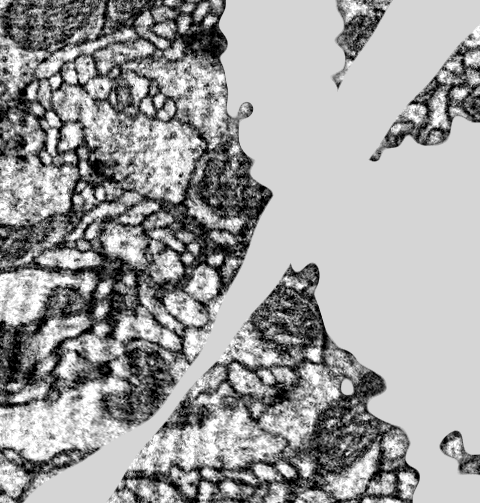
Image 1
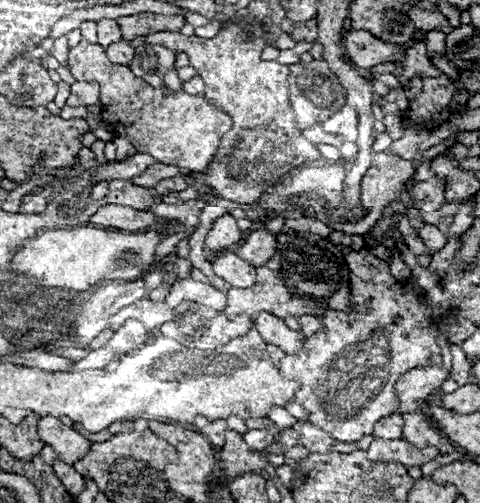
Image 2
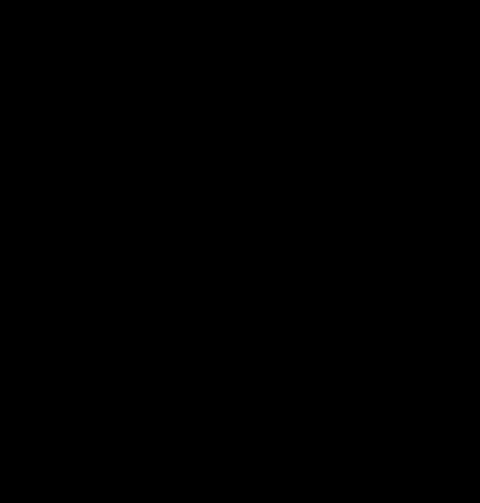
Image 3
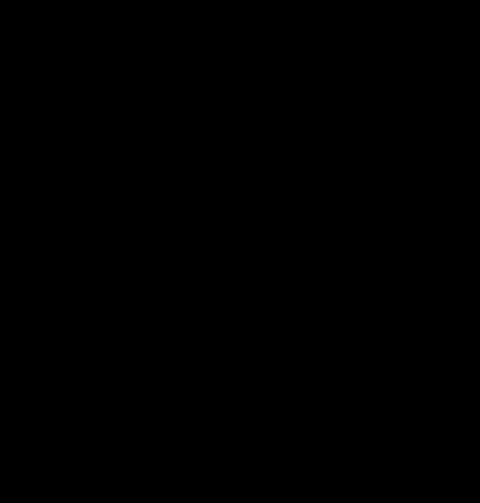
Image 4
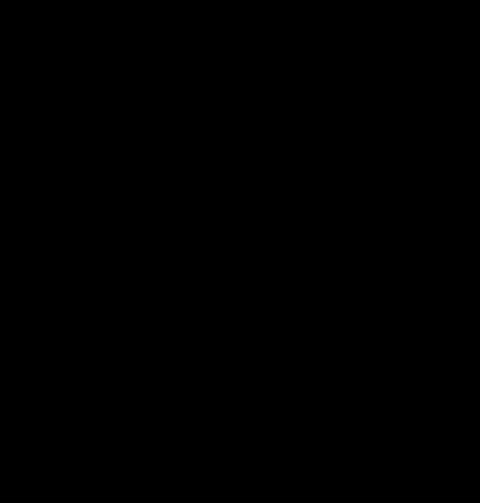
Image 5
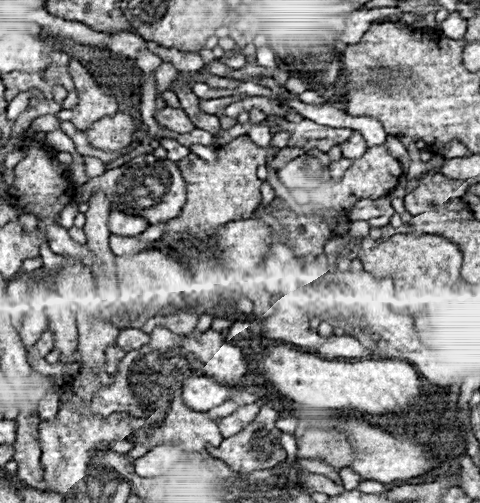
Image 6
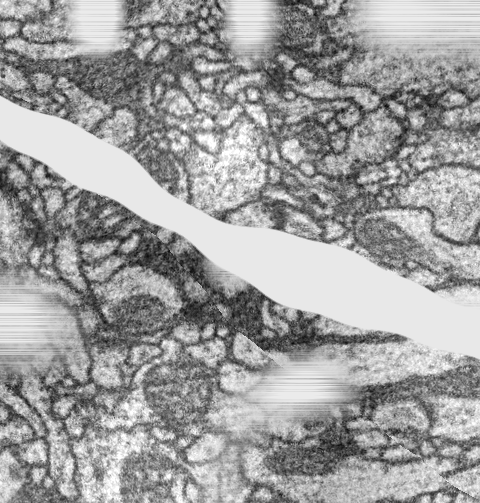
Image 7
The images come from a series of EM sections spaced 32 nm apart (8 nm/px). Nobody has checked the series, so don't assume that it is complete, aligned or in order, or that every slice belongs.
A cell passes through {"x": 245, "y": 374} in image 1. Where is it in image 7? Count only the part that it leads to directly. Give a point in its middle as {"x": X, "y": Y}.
{"x": 210, "y": 445}

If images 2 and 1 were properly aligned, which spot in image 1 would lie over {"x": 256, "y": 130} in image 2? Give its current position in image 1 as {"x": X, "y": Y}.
{"x": 231, "y": 152}

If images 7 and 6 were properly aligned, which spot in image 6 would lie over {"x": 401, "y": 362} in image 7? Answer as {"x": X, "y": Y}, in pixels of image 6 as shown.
{"x": 342, "y": 387}

